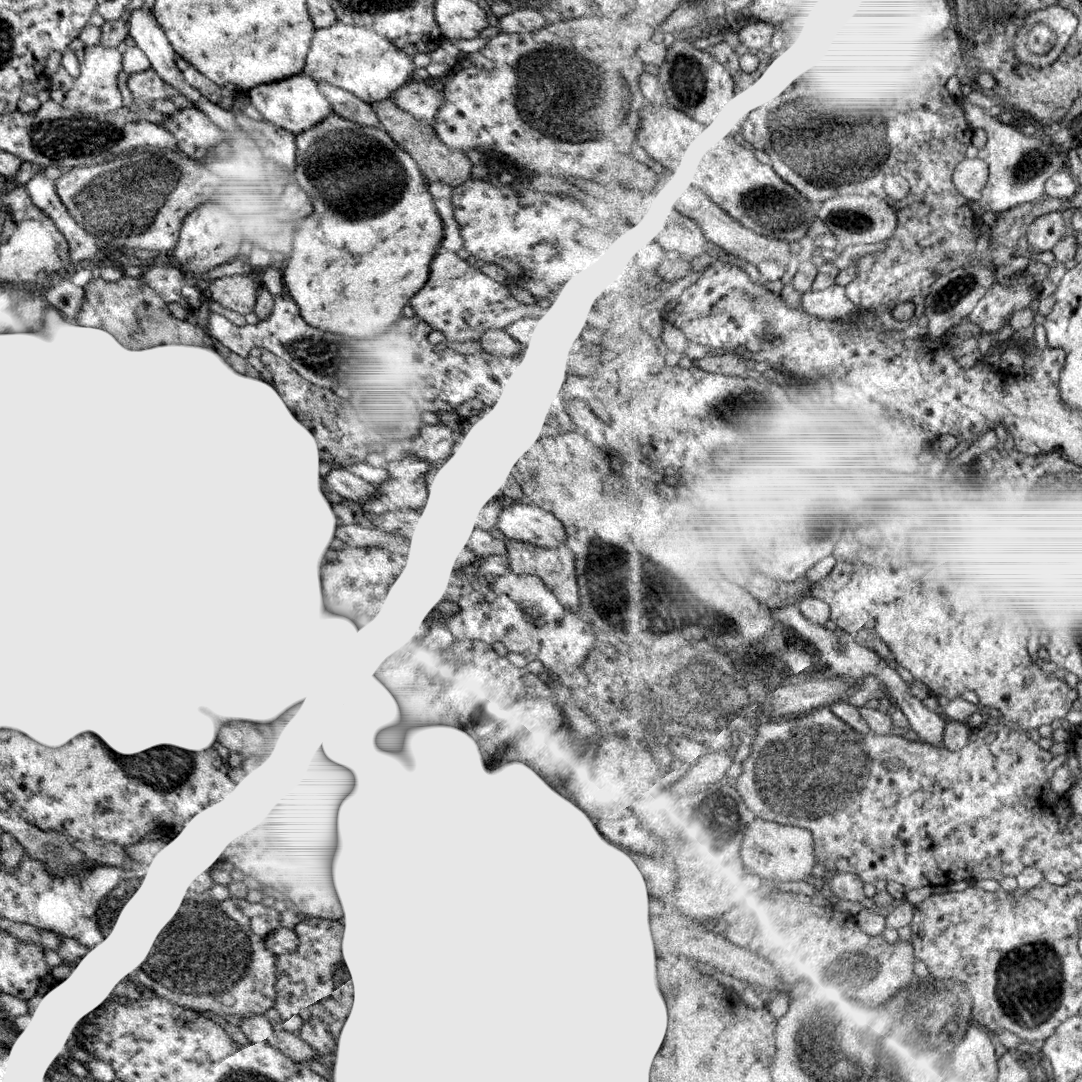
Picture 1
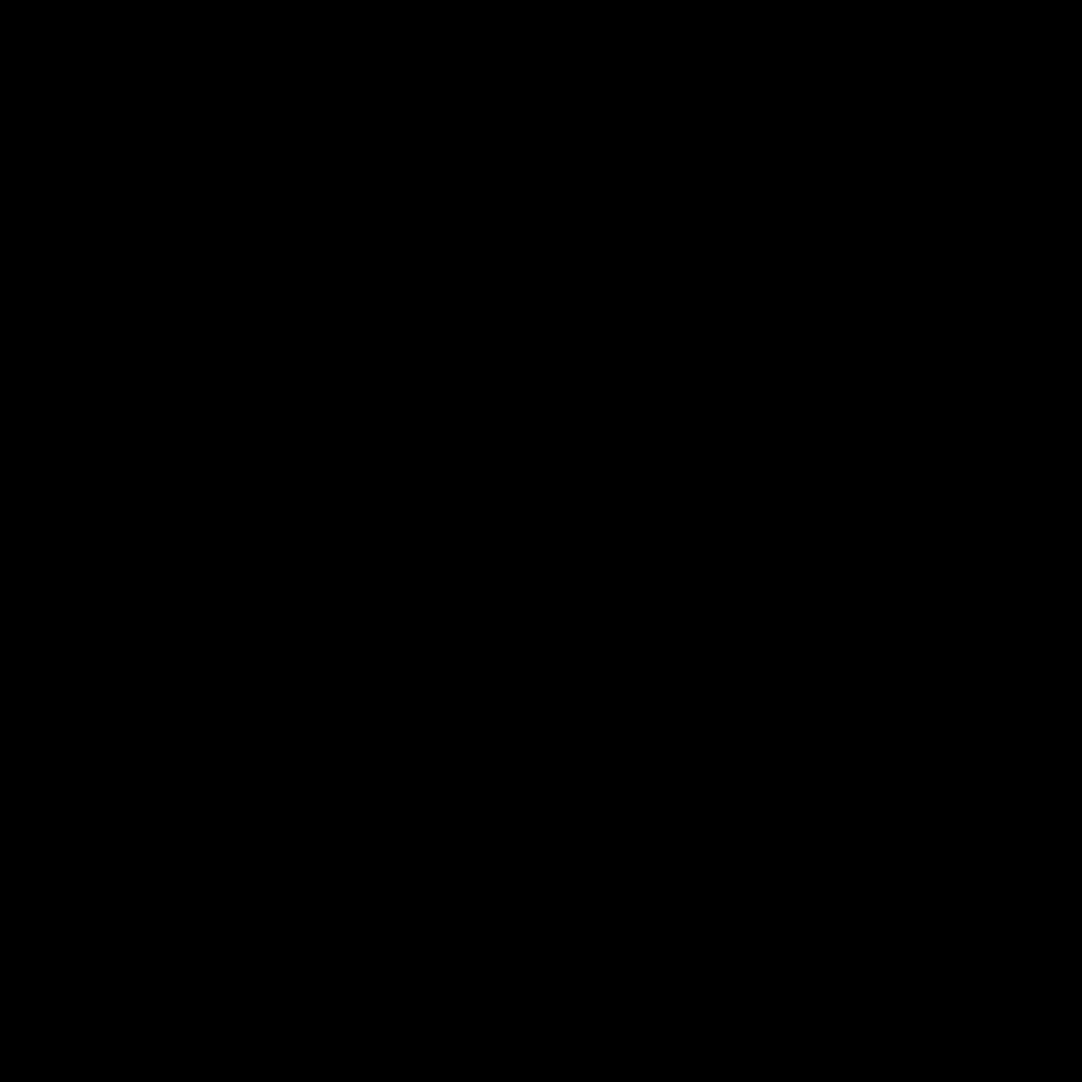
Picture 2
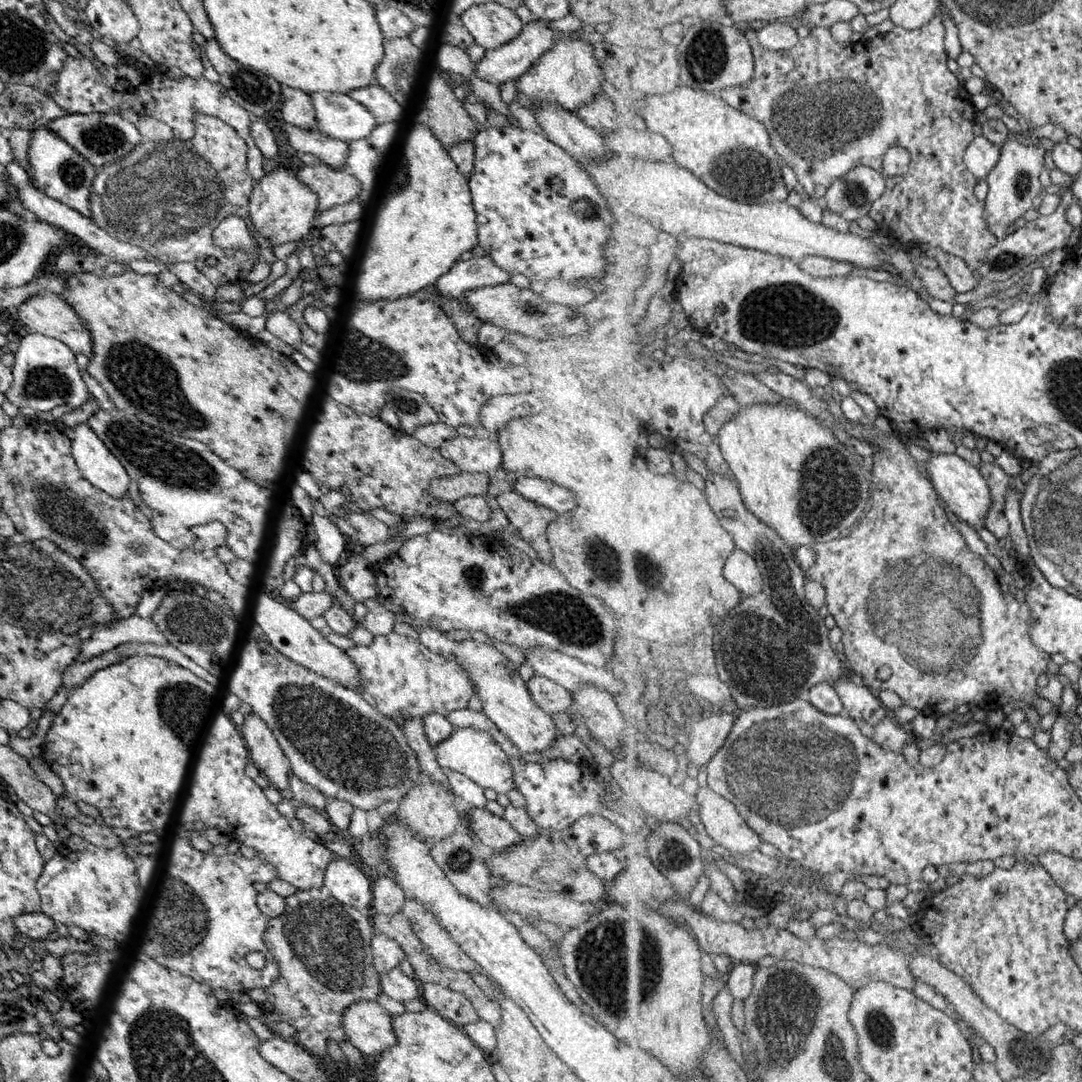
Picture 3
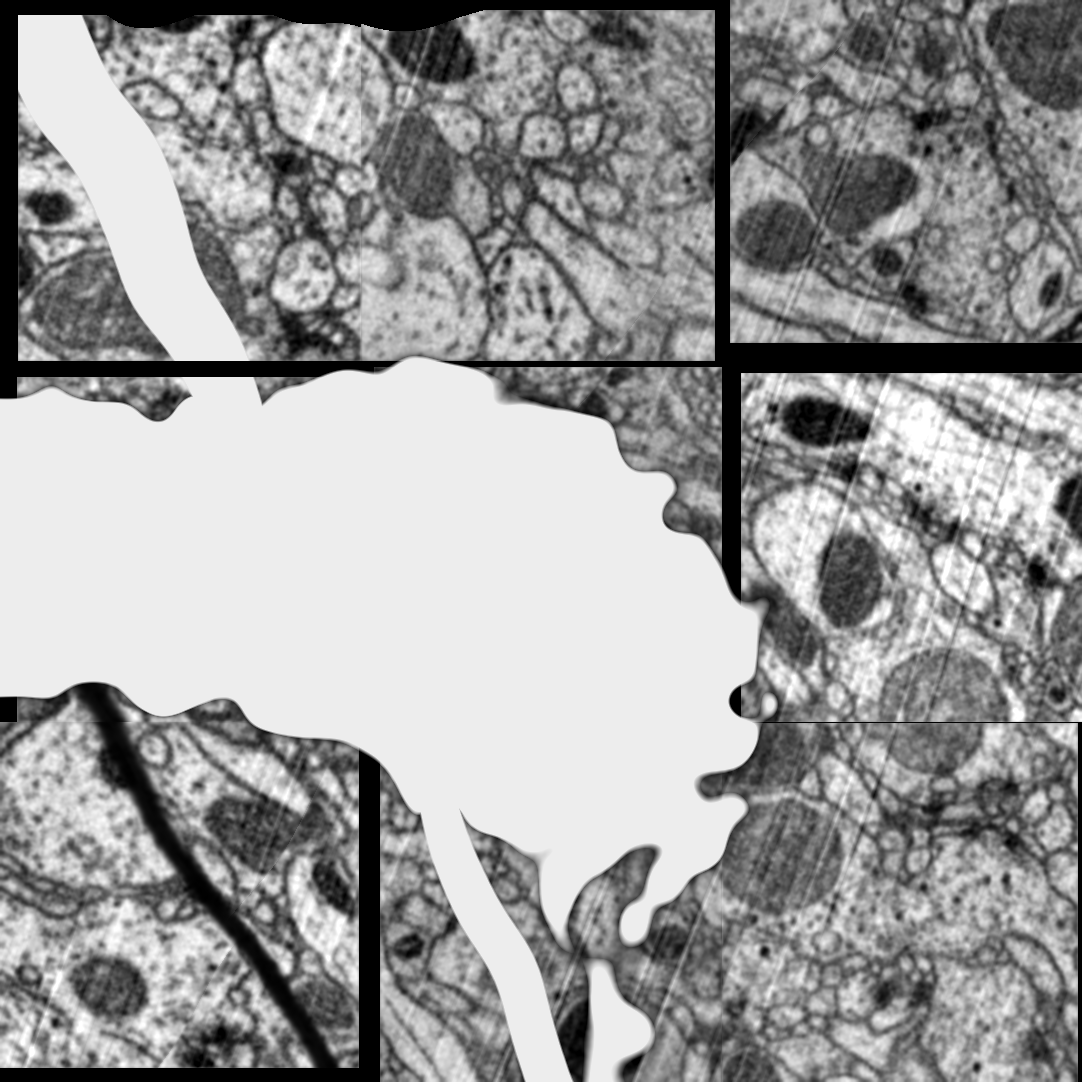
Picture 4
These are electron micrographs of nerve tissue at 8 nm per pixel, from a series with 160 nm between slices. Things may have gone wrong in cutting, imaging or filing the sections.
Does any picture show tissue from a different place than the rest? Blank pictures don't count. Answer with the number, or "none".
none

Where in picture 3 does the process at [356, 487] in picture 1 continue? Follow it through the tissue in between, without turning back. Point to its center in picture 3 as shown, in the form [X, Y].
[449, 489]

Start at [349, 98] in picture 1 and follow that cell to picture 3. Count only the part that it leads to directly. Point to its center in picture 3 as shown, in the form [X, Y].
[384, 109]

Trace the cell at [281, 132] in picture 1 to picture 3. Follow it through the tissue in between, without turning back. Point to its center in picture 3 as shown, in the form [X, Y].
[295, 105]

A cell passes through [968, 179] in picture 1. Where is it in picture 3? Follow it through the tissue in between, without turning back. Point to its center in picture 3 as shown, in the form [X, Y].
[984, 155]

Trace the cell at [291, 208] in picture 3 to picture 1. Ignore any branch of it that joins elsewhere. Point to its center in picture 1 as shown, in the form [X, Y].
[209, 237]

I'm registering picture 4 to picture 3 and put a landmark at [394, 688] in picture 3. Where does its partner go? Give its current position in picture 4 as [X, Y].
[347, 765]

